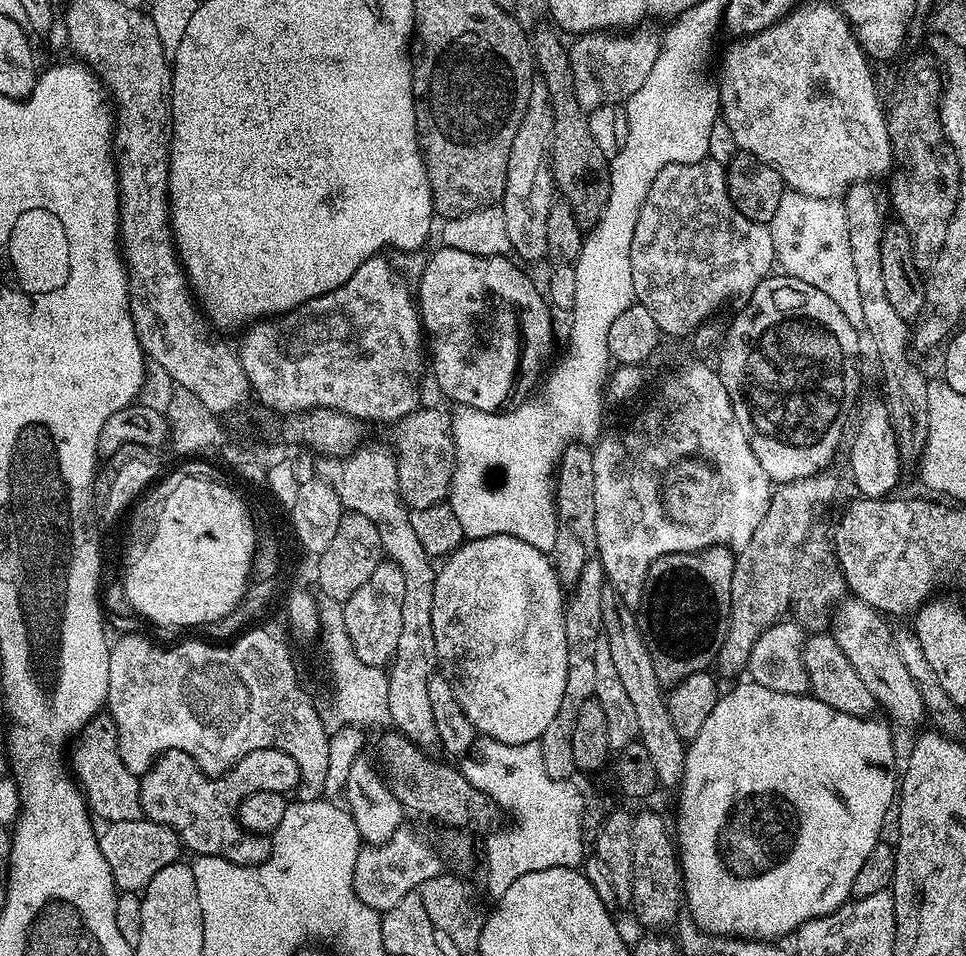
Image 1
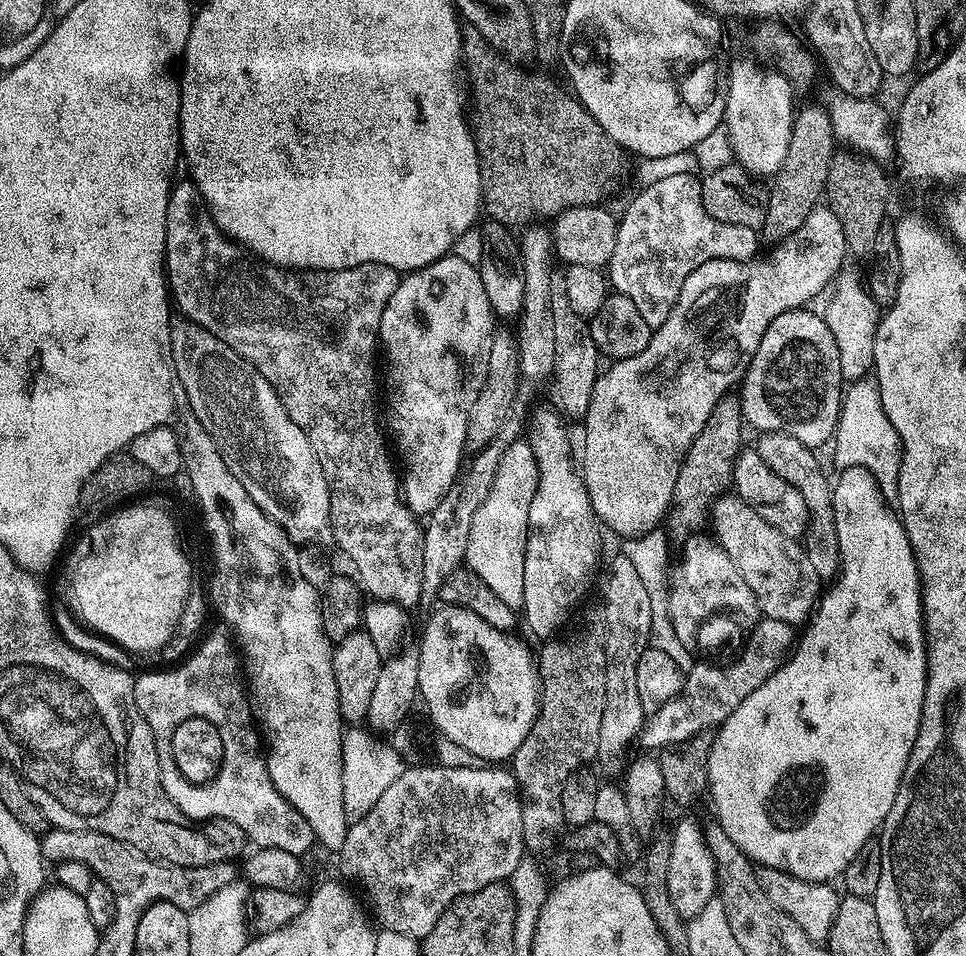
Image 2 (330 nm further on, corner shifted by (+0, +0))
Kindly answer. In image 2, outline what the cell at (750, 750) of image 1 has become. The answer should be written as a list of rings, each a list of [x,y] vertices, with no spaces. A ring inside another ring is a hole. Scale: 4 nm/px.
[[[848,468],[839,475],[840,481],[835,481],[832,489],[840,551],[838,571],[829,583],[833,584],[823,589],[810,619],[803,625],[804,633],[801,636],[799,633],[794,651],[781,664],[780,669],[770,674],[770,678],[766,678],[766,682],[762,682],[762,686],[758,686],[758,690],[754,690],[750,698],[745,698],[738,705],[738,710],[734,710],[734,714],[730,714],[730,718],[726,718],[715,729],[716,737],[708,763],[708,792],[716,807],[715,819],[720,828],[726,830],[730,842],[734,842],[734,846],[738,846],[738,850],[742,850],[742,854],[746,854],[753,865],[789,872],[799,880],[817,882],[832,882],[835,876],[837,879],[843,874],[846,866],[854,862],[854,854],[858,854],[858,850],[862,850],[862,846],[866,846],[866,842],[879,833],[886,814],[890,814],[890,806],[894,806],[910,750],[914,750],[914,742],[918,738],[922,702],[928,681],[928,645],[924,635],[924,598],[920,587],[920,571],[904,524],[893,505],[880,493],[876,479],[864,468]]]

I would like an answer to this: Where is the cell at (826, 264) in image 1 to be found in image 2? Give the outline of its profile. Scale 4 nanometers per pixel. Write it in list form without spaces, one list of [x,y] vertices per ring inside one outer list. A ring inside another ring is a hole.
[[[848,268],[836,276],[836,289],[822,309],[826,326],[830,326],[830,334],[834,334],[834,342],[838,344],[838,362],[840,374],[845,381],[863,380],[872,372],[874,362],[874,338],[880,325],[881,309],[868,293],[862,276],[854,269]]]

